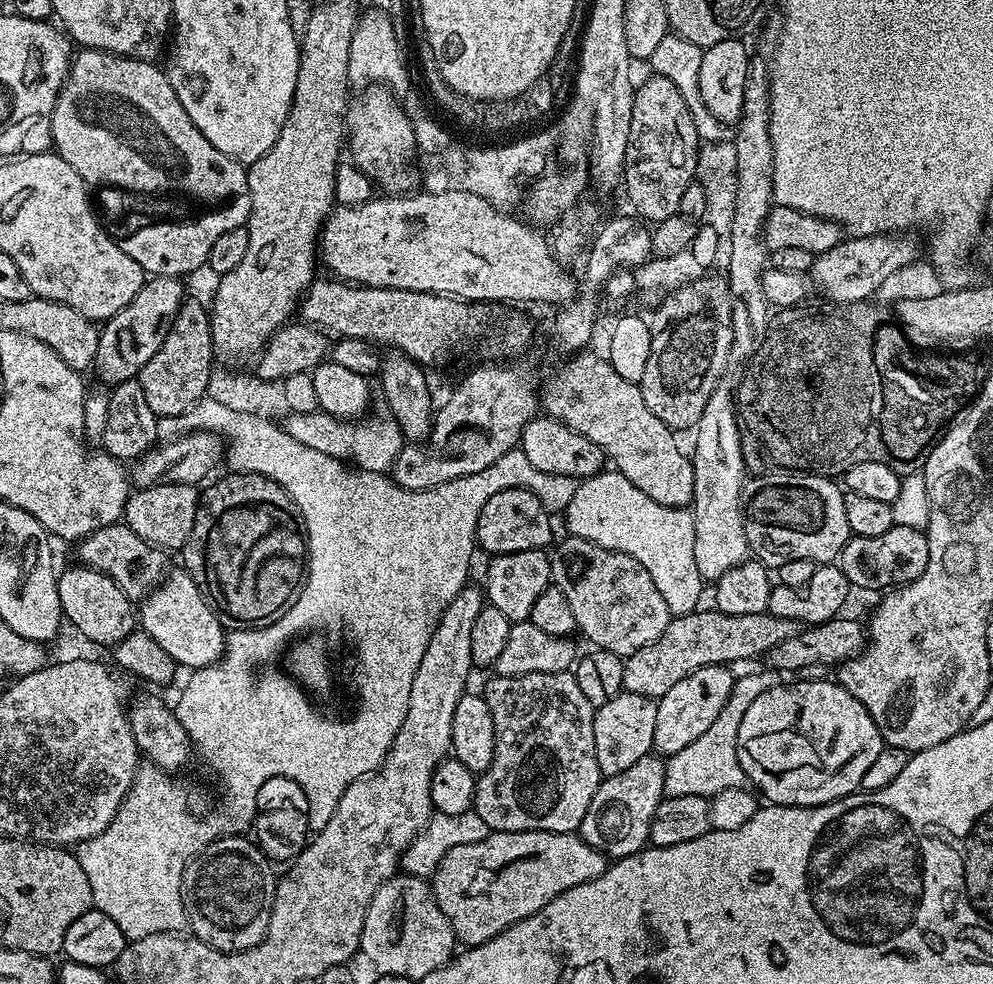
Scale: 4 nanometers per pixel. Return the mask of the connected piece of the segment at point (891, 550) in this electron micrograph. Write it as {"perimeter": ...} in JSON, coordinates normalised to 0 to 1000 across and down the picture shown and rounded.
{"perimeter":[[[899,533],[896,539],[892,539],[892,543],[884,543],[880,547],[855,547],[852,555],[846,560],[844,572],[859,599],[894,600],[899,596],[909,596],[923,589],[933,579],[936,567],[935,547],[927,538]]]}

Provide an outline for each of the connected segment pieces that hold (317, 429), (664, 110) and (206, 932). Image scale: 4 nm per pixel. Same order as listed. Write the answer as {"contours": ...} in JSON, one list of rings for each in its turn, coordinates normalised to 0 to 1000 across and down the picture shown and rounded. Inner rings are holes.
{"contours":[[[[321,417],[300,419],[289,424],[291,427],[288,429],[288,436],[292,445],[300,445],[304,453],[313,453],[324,461],[332,461],[332,465],[353,470],[358,475],[370,480],[390,481],[403,460],[405,440],[394,422],[386,422],[372,422],[370,425],[360,427],[343,427],[340,423]]],[[[653,75],[646,85],[644,82],[639,86],[626,188],[632,194],[635,214],[641,221],[664,226],[684,216],[687,197],[691,189],[699,186],[701,158],[706,145],[695,111],[674,79]]],[[[231,848],[207,859],[185,881],[185,926],[189,929],[192,950],[221,967],[246,967],[260,961],[268,949],[274,928],[276,890],[274,894],[273,881],[270,871],[249,849]]]]}

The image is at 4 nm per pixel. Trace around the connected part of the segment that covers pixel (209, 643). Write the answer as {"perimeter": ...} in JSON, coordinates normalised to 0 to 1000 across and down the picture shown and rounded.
{"perimeter":[[[184,579],[170,580],[159,597],[145,607],[139,618],[139,634],[182,680],[206,679],[221,671],[226,663],[227,635],[203,608],[195,587]]]}

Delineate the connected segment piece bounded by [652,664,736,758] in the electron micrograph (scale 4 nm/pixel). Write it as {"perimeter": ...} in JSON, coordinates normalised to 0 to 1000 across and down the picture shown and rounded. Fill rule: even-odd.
{"perimeter":[[[716,675],[707,677],[687,693],[682,693],[680,697],[675,697],[671,705],[667,705],[661,711],[663,731],[659,734],[659,754],[658,761],[666,769],[672,770],[683,766],[683,762],[688,762],[690,758],[695,758],[705,749],[713,739],[719,735],[719,730],[727,726],[727,717],[731,717],[731,709],[735,709],[735,701],[741,695],[741,687],[736,678],[728,675]]]}

